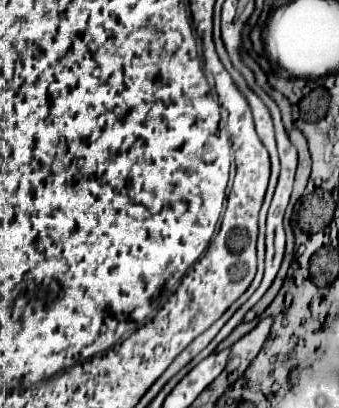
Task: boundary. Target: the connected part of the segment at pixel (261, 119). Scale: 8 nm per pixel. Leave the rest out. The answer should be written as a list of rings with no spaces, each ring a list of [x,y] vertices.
[[[229,65],[229,75],[231,79],[235,79],[235,85],[239,87],[239,91],[243,91],[251,111],[253,111],[253,119],[255,119],[255,129],[259,139],[263,141],[263,145],[267,147],[269,155],[271,155],[271,185],[269,185],[269,193],[273,191],[275,183],[277,183],[277,175],[279,175],[279,159],[277,159],[277,147],[275,147],[275,137],[273,137],[273,121],[271,115],[267,111],[267,107],[263,105],[263,101],[247,87],[245,79],[233,69],[233,65]]]

